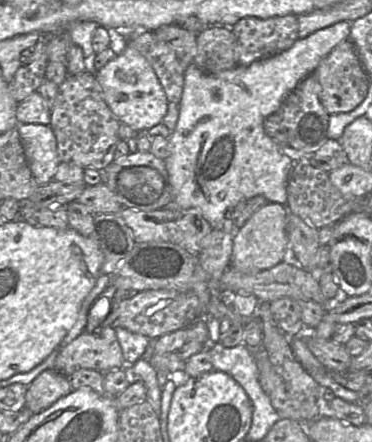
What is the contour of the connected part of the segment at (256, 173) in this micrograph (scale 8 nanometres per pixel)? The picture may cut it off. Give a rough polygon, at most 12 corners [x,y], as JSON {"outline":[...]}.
{"outline":[[341,21],[273,57],[185,71],[165,159],[172,206],[222,229],[288,202],[295,154],[264,120],[342,41]]}

